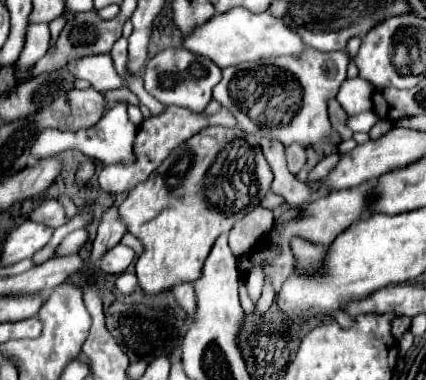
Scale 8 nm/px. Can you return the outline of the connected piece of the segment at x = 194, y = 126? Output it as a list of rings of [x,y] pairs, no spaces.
[[[212,100],[206,110],[202,112],[192,112],[180,106],[170,106],[164,114],[160,116],[152,116],[150,120],[144,120],[138,126],[138,136],[136,136],[136,144],[134,144],[134,152],[136,152],[136,162],[132,166],[104,166],[100,172],[100,186],[102,190],[106,190],[108,194],[126,194],[130,192],[134,186],[146,182],[146,178],[170,156],[170,152],[174,148],[178,148],[182,142],[186,142],[188,138],[192,138],[194,134],[198,134],[202,128],[206,126],[234,126],[236,120],[230,114],[230,110],[226,110],[224,106],[220,106],[216,100]]]

